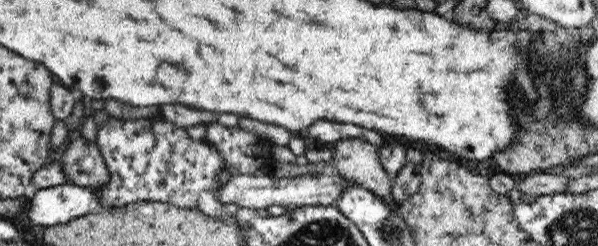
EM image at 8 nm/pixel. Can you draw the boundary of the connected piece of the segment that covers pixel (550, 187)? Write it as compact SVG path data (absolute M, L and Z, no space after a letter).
M559 169L554 171L534 172L520 178L515 188L520 194L531 194L535 197L547 194L563 193L568 182L573 179L563 177Z

